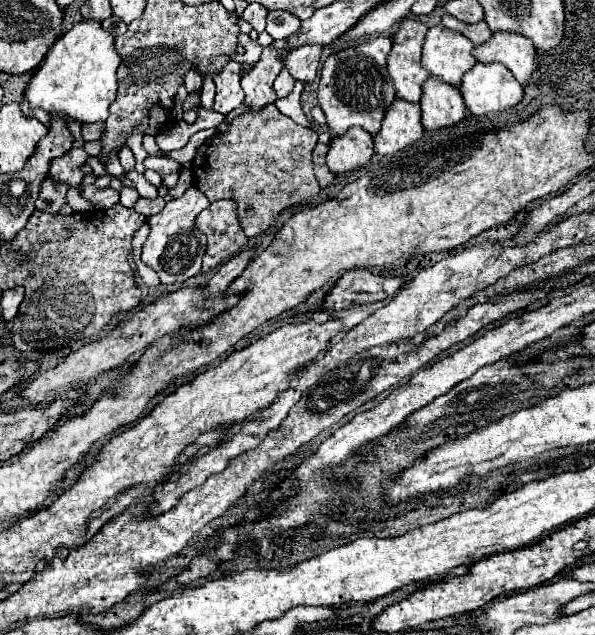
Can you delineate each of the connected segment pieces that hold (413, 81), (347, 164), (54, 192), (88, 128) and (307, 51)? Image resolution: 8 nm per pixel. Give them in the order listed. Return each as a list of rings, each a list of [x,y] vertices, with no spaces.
[[[406,18],[392,40],[392,50],[388,54],[388,74],[394,82],[398,98],[402,100],[420,102],[422,84],[430,76],[420,66],[426,32],[428,28],[420,20]]]
[[[350,128],[346,134],[332,138],[326,164],[332,174],[344,174],[364,166],[372,156],[372,136],[364,128]]]
[[[46,178],[42,182],[40,196],[36,200],[36,210],[56,214],[60,210],[60,206],[66,204],[66,192],[68,192],[66,184],[54,184],[50,178]]]
[[[94,122],[94,124],[82,124],[82,138],[88,140],[100,140],[100,132],[104,128],[104,122]]]
[[[300,46],[286,56],[286,68],[296,80],[312,82],[316,78],[316,70],[320,64],[322,46]]]

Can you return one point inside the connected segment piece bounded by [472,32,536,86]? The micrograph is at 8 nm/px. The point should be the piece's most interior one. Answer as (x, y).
(516, 52)

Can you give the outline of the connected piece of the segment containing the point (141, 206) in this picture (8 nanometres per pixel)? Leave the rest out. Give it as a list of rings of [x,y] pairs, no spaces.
[[[138,198],[138,204],[134,206],[136,212],[144,214],[144,216],[154,216],[156,212],[160,212],[160,208],[164,208],[164,198],[156,198],[156,200],[146,200],[146,198]]]

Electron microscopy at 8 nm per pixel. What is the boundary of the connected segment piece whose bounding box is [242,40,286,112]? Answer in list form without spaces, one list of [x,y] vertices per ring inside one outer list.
[[[276,40],[272,48],[264,48],[258,64],[242,78],[242,90],[246,94],[244,102],[250,110],[248,112],[260,112],[260,108],[276,102],[276,92],[272,88],[272,82],[280,74],[280,60],[278,50],[286,50],[286,40]]]

